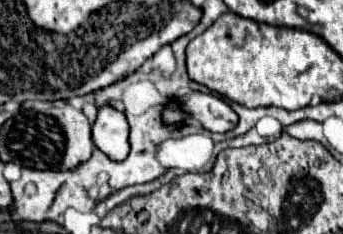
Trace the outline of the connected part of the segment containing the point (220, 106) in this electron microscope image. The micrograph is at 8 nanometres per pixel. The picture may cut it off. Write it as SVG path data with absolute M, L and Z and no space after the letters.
M193 92L183 98L179 98L183 104L183 110L189 112L195 120L201 122L203 128L209 132L229 132L237 126L239 116L235 110L215 94L203 94L203 92Z

